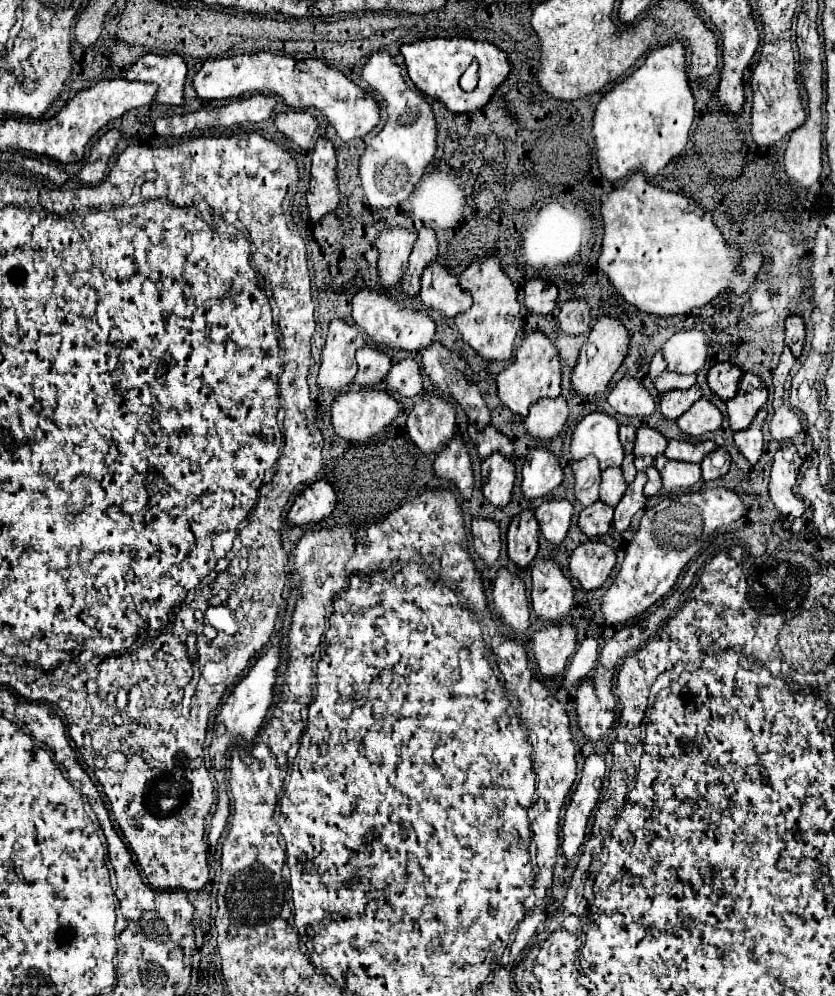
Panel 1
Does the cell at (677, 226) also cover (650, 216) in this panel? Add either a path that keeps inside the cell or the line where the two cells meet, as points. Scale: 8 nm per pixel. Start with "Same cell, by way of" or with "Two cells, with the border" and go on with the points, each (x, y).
Same cell, by way of (662, 228)

